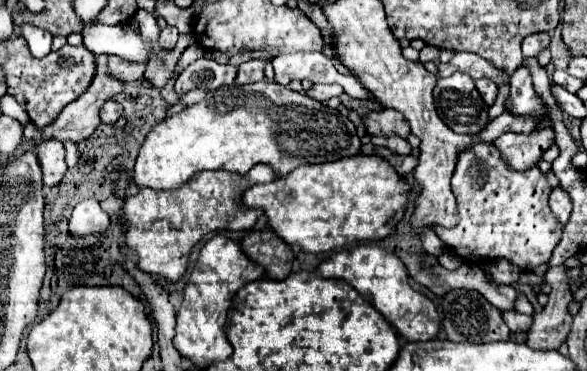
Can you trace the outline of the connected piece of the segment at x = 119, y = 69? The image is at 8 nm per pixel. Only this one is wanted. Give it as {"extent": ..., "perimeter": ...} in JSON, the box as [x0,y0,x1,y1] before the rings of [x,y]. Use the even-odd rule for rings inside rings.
{"extent":[108,55,146,81],"perimeter":[[[116,55],[108,57],[108,65],[110,65],[110,71],[124,81],[138,81],[144,77],[144,71],[146,71],[146,63],[132,63]]]}

